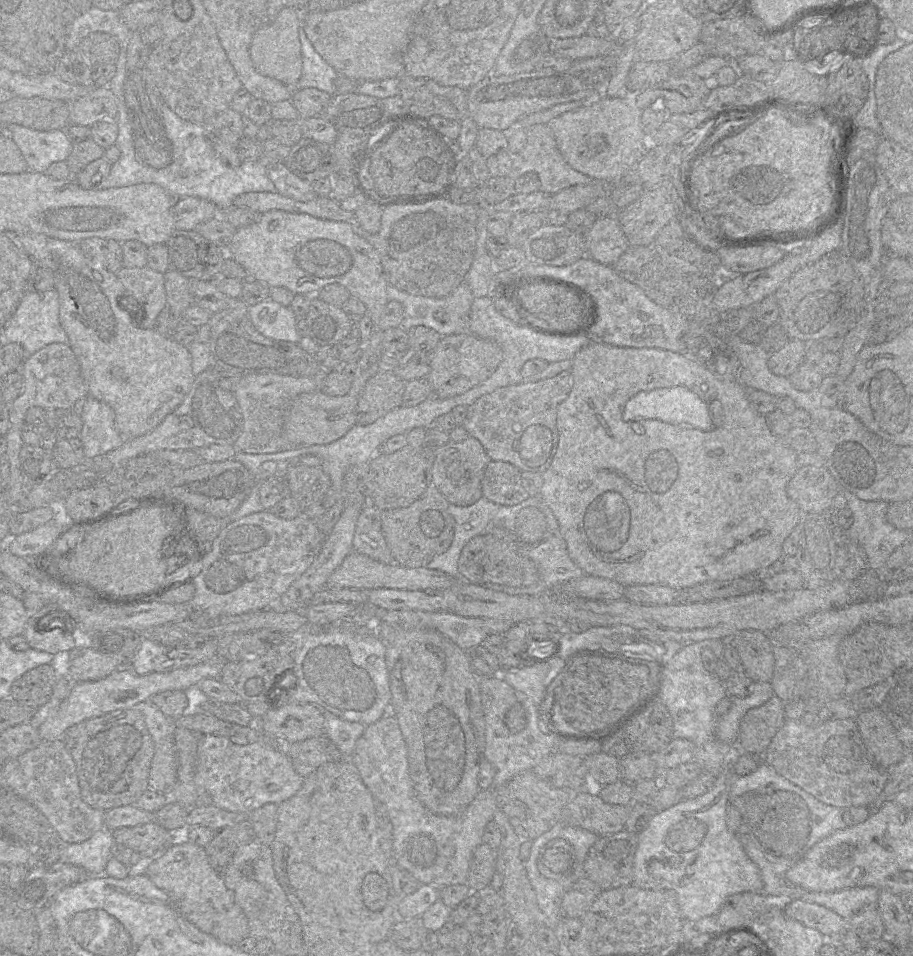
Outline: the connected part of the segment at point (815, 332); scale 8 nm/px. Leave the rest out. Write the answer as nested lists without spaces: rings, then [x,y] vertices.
[[[836,250],[798,269],[781,284],[774,294],[780,310],[779,324],[786,331],[789,340],[816,341],[845,337],[857,322],[863,309],[864,286],[859,272],[839,250]]]

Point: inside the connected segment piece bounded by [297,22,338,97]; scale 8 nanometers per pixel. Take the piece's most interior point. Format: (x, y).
(316, 73)

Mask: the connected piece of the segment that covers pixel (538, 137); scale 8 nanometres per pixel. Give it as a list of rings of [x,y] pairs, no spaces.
[[[536,124],[526,130],[526,145],[521,152],[512,155],[512,167],[507,177],[517,178],[527,173],[534,173],[540,180],[541,191],[550,195],[572,186],[593,182],[591,178],[574,170],[564,160],[548,124]]]

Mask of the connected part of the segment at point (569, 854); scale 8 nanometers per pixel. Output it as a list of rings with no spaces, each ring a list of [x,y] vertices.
[[[561,838],[547,842],[537,857],[540,874],[548,879],[559,880],[571,875],[576,869],[577,856],[571,844]]]

